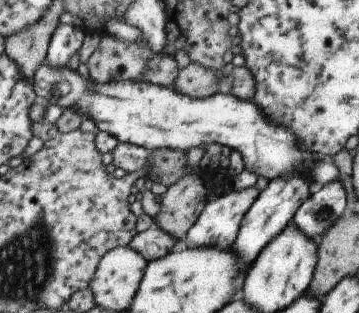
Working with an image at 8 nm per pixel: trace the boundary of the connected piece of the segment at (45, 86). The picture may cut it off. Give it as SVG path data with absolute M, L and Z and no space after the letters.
M46 63L40 64L34 70L31 88L39 102L54 104L60 109L72 108L78 114L88 116L97 131L106 132L114 136L118 143L132 144L148 150L149 152L159 149L170 148L186 152L193 147L206 147L212 143L227 146L230 150L239 152L242 158L242 168L250 170L256 178L264 177L268 180L274 178L286 178L290 174L299 174L311 180L313 189L317 189L328 182L338 180L338 168L330 163L322 162L312 158L310 150L302 150L300 144L296 142L296 136L278 124L272 124L266 120L266 116L260 112L260 108L252 100L240 100L232 94L215 93L211 96L201 98L190 98L184 94L178 94L170 88L156 86L145 81L124 80L118 82L108 82L108 84L98 84L84 80L76 71L62 68L50 68Z

